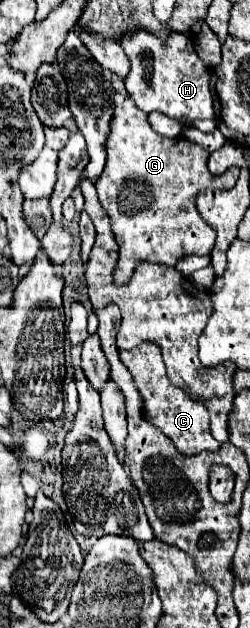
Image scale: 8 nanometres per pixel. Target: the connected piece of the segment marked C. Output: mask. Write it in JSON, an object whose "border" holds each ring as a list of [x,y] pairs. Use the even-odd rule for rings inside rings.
{"border":[[[142,343],[136,349],[120,351],[122,363],[134,377],[136,387],[144,399],[144,411],[152,425],[156,425],[182,455],[198,455],[200,451],[218,451],[220,443],[210,435],[208,427],[208,409],[200,401],[192,401],[180,387],[172,385],[166,377],[166,367],[160,355],[160,347],[154,343]]]}

